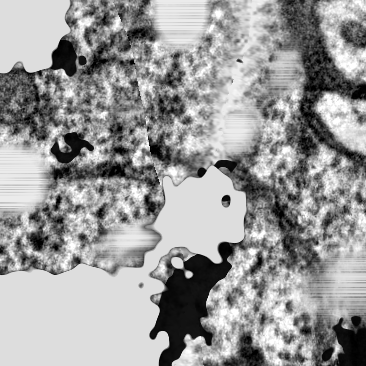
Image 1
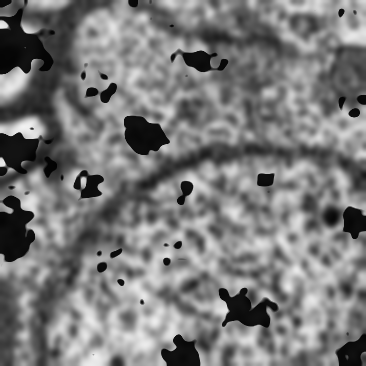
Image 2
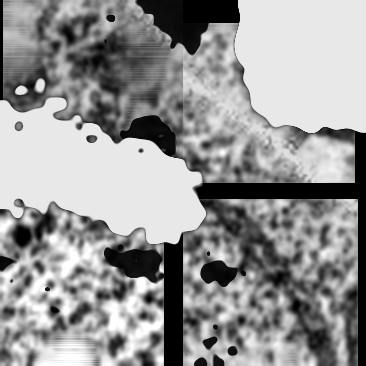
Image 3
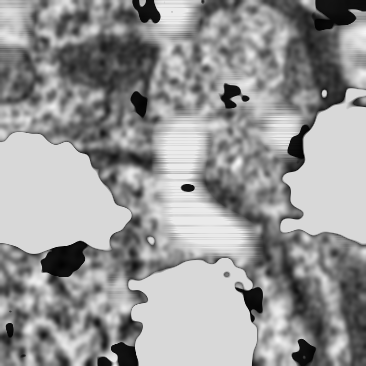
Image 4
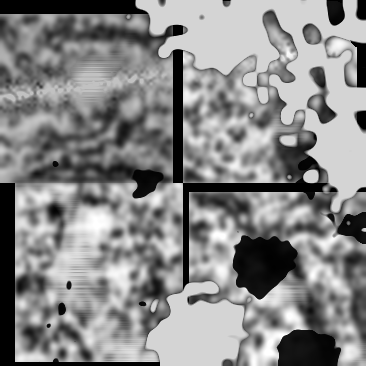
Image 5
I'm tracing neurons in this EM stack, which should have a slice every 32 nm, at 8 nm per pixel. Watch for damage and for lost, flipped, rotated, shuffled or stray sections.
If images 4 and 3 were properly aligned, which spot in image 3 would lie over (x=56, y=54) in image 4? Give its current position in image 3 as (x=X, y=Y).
(x=67, y=58)

